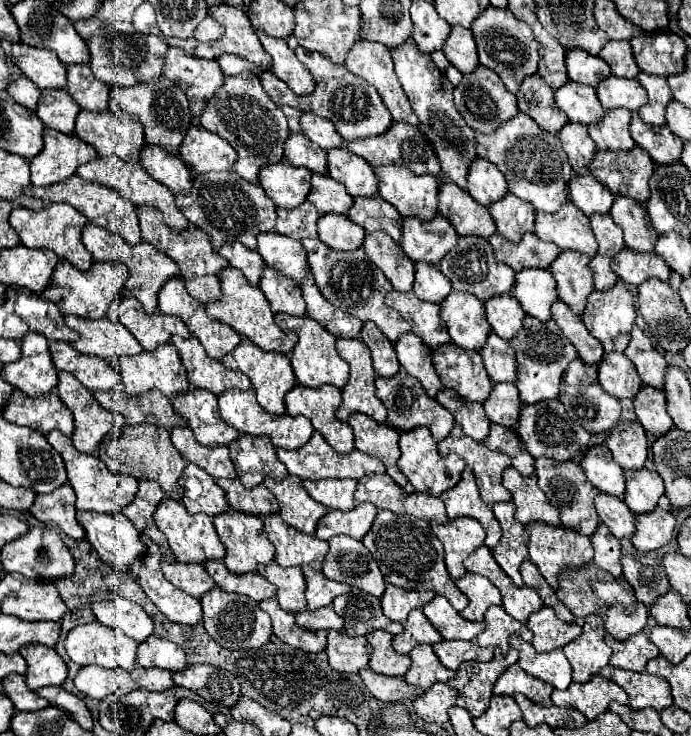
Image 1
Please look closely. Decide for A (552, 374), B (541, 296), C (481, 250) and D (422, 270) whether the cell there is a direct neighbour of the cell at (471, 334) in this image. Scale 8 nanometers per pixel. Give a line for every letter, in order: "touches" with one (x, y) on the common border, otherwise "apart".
A: apart
B: apart
C: touches (470, 294)
D: touches (445, 296)

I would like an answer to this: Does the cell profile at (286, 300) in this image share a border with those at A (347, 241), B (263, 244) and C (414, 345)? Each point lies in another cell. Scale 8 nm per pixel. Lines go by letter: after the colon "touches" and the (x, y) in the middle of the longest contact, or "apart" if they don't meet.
A: apart
B: touches (282, 274)
C: apart

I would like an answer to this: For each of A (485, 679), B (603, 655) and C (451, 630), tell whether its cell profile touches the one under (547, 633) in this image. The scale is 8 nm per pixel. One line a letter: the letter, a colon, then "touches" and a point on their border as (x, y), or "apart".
A: apart
B: touches (576, 637)
C: apart

